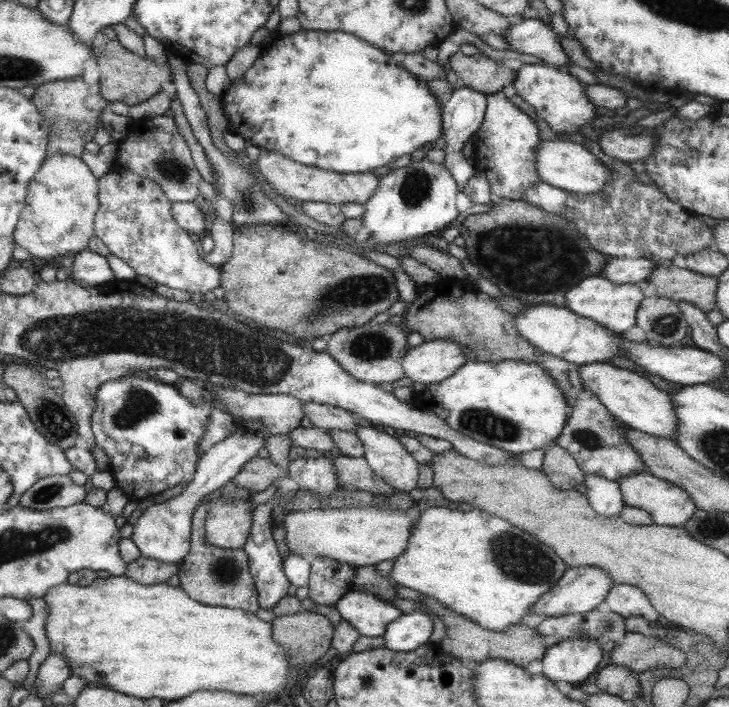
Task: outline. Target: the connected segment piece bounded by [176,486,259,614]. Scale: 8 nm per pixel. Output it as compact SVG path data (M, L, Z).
M235 487L231 494L224 493L220 490L214 493L214 499L206 501L204 504L197 505L192 516L192 536L191 548L188 550L188 556L178 563L176 572L179 579L179 588L191 600L195 600L205 606L224 606L225 608L238 608L255 614L259 605L257 604L257 591L254 582L247 569L247 555L243 549L217 548L205 541L204 520L207 515L207 505L211 501L215 501L215 495L223 497L223 499L250 499L249 491L244 488Z

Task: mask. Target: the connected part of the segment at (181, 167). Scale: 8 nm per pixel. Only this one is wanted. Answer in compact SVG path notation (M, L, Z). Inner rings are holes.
M161 115L144 120L145 130L140 130L139 139L128 138L119 144L119 159L125 171L140 175L142 178L155 182L167 196L169 202L192 203L197 192L199 174L193 168L189 151L189 138L181 134L181 126L177 126L177 118Z

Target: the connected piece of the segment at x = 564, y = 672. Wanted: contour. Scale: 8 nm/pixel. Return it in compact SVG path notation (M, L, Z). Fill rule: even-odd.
M569 638L549 647L540 659L542 675L569 687L589 681L601 660L601 650L595 642Z

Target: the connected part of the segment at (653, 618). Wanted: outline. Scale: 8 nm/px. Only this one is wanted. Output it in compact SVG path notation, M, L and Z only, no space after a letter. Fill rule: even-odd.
M630 584L612 585L608 596L604 598L604 604L623 618L641 616L651 625L660 620L660 614L649 602L644 591Z

